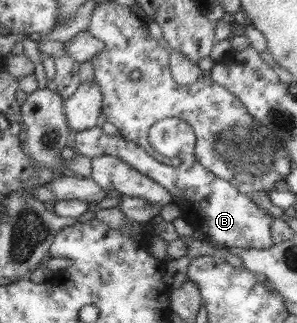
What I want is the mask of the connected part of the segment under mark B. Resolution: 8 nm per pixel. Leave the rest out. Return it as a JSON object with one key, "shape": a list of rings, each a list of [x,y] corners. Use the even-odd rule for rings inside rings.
{"shape":[[[102,127],[74,132],[71,146],[77,154],[88,158],[117,156],[138,172],[149,175],[165,186],[173,195],[173,204],[180,210],[180,216],[190,224],[193,231],[201,232],[205,240],[215,244],[216,248],[264,250],[273,246],[270,233],[271,215],[257,208],[248,195],[237,192],[226,179],[218,178],[195,160],[189,165],[180,163],[175,167],[162,164],[139,144],[126,140],[119,133],[108,135]]]}

